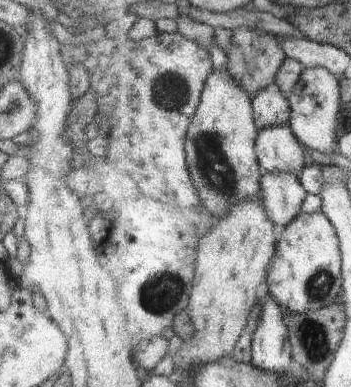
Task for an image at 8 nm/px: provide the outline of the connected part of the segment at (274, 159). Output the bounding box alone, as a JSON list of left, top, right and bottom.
[258,126,305,177]

